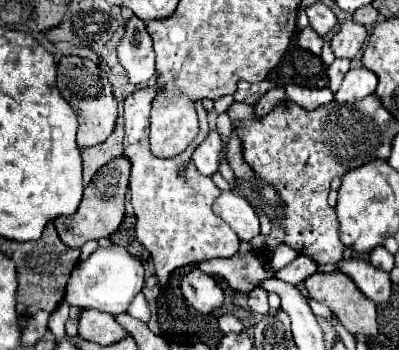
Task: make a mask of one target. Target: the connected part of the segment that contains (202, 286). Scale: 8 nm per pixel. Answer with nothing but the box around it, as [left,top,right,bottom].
[180,268,224,314]

